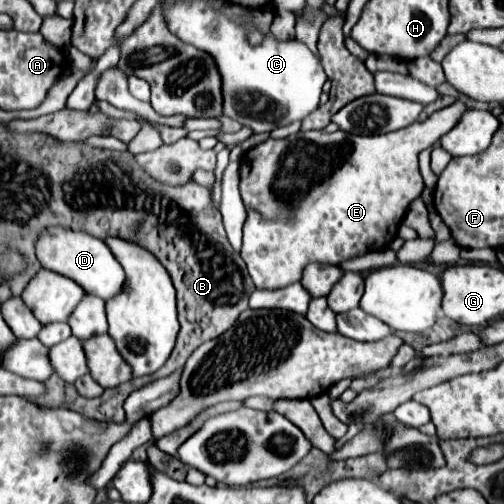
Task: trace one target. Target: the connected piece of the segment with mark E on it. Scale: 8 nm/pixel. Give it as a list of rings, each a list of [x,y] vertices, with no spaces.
[[[456,101],[430,115],[422,123],[412,123],[400,131],[384,135],[352,135],[298,131],[286,139],[268,139],[250,149],[240,163],[240,193],[246,207],[242,259],[258,289],[280,289],[300,281],[304,265],[320,261],[336,265],[340,261],[360,257],[374,249],[384,249],[398,235],[400,221],[408,205],[420,197],[424,189],[418,171],[418,153],[432,147],[448,133],[466,111],[464,103]]]

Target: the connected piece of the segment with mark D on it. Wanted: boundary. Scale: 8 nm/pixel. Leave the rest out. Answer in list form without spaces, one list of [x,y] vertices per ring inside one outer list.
[[[60,225],[42,229],[34,241],[34,249],[44,269],[70,277],[86,293],[96,293],[98,297],[108,299],[108,297],[114,297],[118,289],[124,287],[124,279],[126,279],[124,271],[120,263],[116,261],[116,257],[112,255],[112,251],[108,249],[108,245],[84,231],[74,231],[74,229],[60,227]]]

